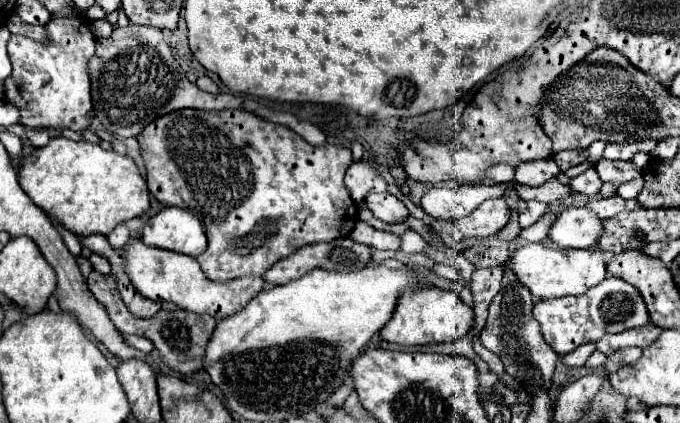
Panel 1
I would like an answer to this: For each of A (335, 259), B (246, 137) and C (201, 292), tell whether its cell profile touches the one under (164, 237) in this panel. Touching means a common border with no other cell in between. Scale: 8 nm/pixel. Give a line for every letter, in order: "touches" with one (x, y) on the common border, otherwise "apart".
A: apart
B: touches (199, 221)
C: touches (167, 250)

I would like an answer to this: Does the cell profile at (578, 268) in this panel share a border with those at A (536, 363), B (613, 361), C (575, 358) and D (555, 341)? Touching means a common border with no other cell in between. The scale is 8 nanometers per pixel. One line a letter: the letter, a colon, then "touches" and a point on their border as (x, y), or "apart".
A: touches (520, 283)
B: apart
C: apart
D: touches (573, 294)

